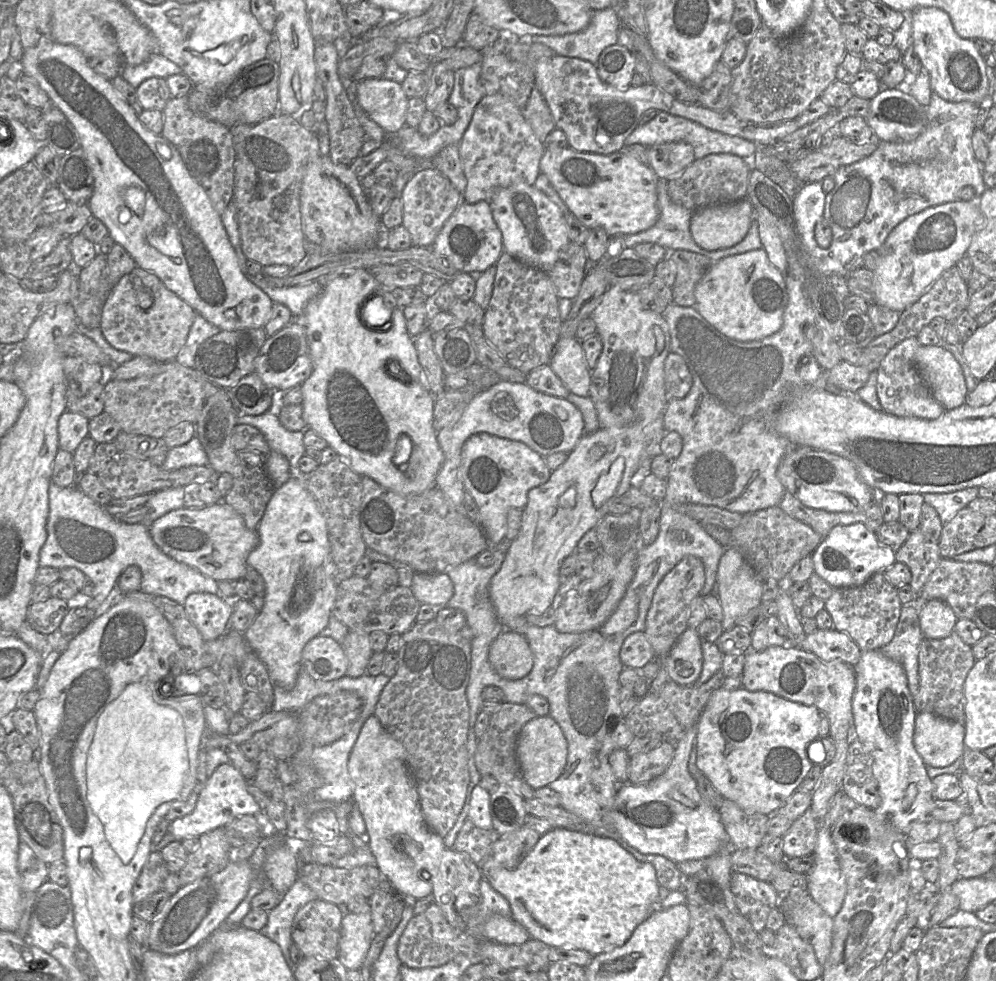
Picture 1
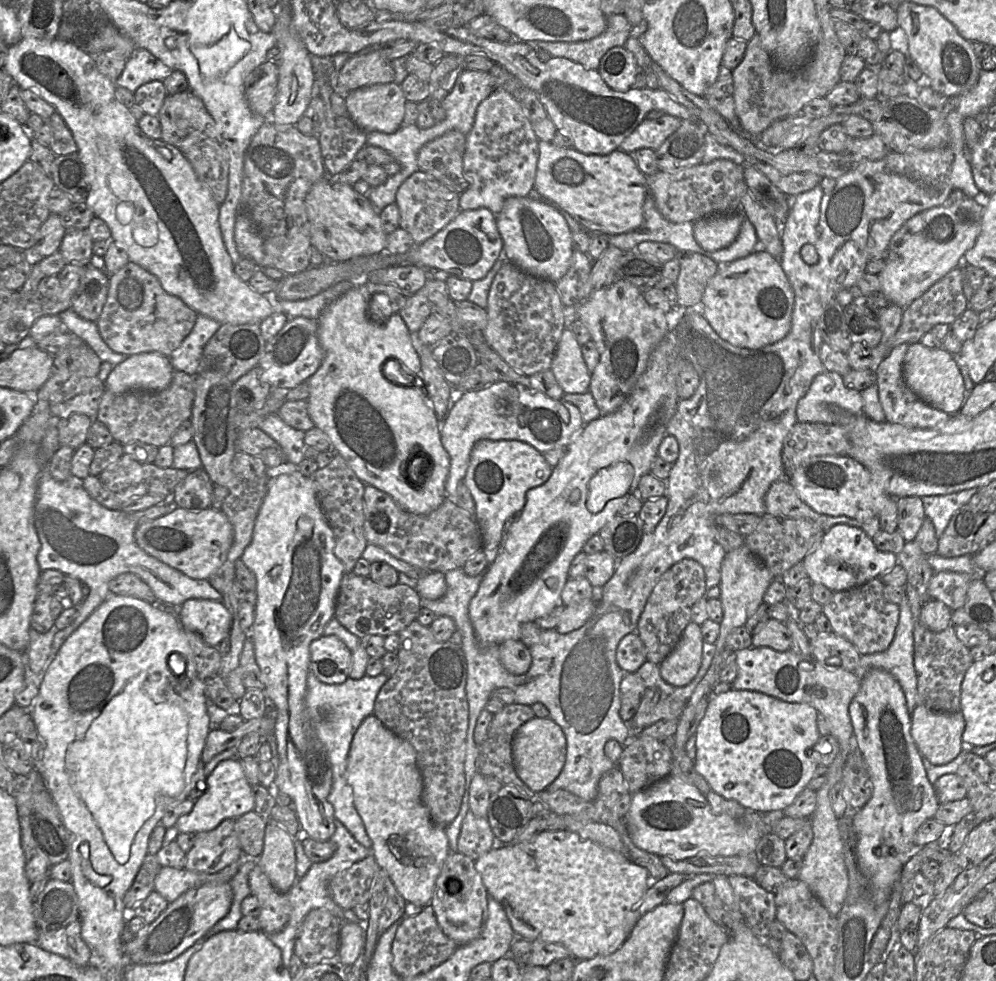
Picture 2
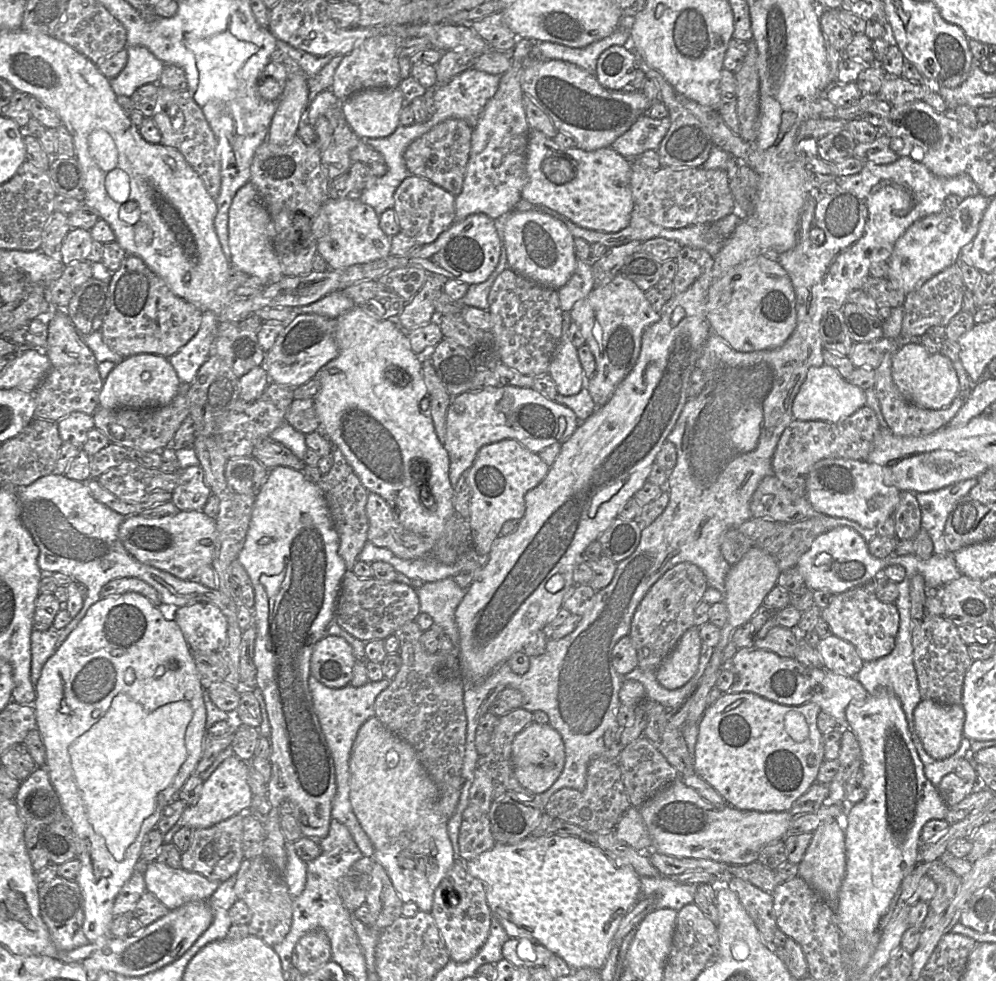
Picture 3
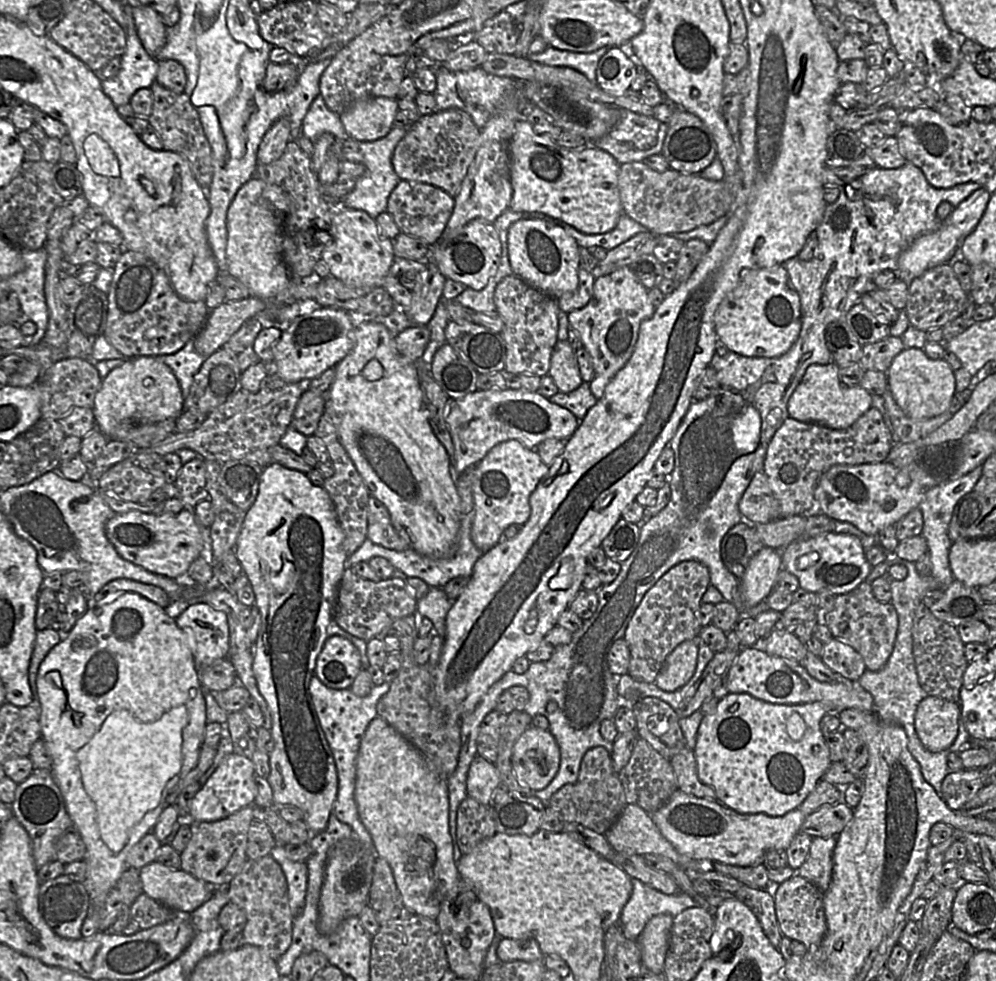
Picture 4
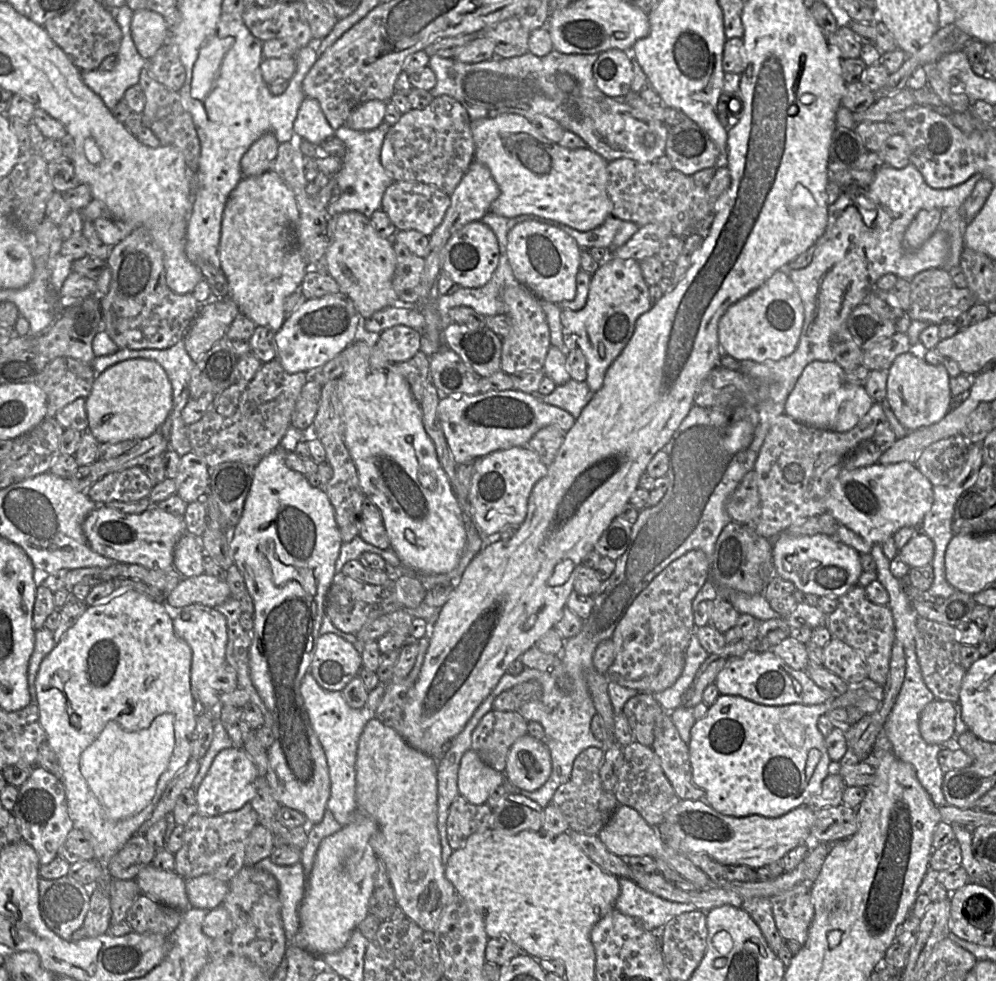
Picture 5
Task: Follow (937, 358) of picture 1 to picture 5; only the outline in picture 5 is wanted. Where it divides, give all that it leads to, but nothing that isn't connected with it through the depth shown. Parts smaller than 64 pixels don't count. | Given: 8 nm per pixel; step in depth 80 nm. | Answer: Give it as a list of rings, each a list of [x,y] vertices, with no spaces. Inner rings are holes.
[[[903,353],[896,357],[888,370],[886,398],[898,421],[908,431],[913,431],[940,421],[949,412],[952,399],[949,382],[950,376],[943,364],[931,365],[925,361],[924,355]]]

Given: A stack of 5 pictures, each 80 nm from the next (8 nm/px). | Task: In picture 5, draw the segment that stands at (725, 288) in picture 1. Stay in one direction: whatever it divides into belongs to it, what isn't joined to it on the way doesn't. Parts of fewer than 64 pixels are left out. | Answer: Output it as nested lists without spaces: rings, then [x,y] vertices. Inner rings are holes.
[[[786,268],[727,308],[718,322],[718,341],[721,351],[739,362],[778,361],[797,348],[803,323],[804,306]]]

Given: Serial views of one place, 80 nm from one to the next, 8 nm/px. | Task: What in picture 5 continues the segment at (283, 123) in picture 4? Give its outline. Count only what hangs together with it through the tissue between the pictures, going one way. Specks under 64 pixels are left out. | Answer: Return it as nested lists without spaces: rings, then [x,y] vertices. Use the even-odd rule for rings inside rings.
[[[272,132],[263,134],[243,155],[240,166],[243,177],[258,176],[270,170],[278,153],[279,142]]]

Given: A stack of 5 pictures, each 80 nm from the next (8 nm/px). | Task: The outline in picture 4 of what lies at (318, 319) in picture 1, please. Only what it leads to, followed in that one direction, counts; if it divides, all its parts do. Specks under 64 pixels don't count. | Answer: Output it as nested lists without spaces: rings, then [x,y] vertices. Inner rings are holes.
[[[354,320],[354,347],[335,366],[335,378],[326,394],[325,411],[332,419],[337,430],[338,438],[347,454],[352,460],[357,472],[362,477],[371,496],[381,501],[389,511],[391,523],[399,535],[409,543],[409,548],[433,558],[441,558],[451,553],[460,529],[462,516],[460,513],[460,500],[456,486],[450,475],[450,459],[442,444],[435,436],[429,423],[429,411],[426,398],[420,384],[418,370],[415,362],[407,360],[396,348],[395,340],[387,327],[381,323],[365,320]]]

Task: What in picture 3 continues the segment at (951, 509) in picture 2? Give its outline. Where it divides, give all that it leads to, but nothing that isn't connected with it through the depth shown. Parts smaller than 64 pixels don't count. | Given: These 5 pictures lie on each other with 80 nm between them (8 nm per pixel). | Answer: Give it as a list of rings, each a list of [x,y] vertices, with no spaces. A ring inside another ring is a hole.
[[[969,478],[945,488],[916,493],[922,513],[922,528],[932,539],[934,554],[947,555],[944,531],[948,516],[956,503],[977,485],[978,478]]]

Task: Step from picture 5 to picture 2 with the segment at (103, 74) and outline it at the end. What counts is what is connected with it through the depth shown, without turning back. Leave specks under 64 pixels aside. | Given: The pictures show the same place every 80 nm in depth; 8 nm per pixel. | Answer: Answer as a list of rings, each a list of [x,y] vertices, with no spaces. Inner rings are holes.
[[[136,47],[127,59],[123,72],[114,82],[116,86],[134,93],[141,85],[153,80],[163,81],[172,72],[173,69],[151,52]]]

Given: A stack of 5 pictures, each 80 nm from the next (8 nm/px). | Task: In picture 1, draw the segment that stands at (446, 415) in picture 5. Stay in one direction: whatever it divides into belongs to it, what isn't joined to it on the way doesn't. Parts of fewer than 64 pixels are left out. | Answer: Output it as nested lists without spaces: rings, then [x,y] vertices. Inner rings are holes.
[[[500,381],[489,389],[477,394],[465,407],[460,418],[451,426],[437,432],[437,440],[444,453],[444,462],[436,477],[436,486],[445,494],[450,503],[460,508],[466,492],[461,480],[462,447],[473,434],[488,434],[520,441],[546,457],[557,452],[571,452],[584,435],[584,421],[581,411],[565,398],[559,398],[534,390],[528,384]]]

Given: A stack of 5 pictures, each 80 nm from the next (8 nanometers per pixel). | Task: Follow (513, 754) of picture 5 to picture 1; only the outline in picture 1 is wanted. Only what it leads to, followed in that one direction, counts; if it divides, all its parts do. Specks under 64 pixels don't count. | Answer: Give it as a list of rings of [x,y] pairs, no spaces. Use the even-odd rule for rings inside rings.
[[[536,716],[521,729],[517,744],[516,756],[524,780],[533,789],[549,786],[564,771],[567,761],[568,744],[558,723],[550,716]]]

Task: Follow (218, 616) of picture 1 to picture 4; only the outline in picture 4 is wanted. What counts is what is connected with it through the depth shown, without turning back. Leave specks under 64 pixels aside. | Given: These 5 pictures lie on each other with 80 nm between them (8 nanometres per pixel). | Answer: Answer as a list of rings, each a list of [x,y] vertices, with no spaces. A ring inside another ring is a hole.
[[[196,603],[174,620],[188,637],[197,671],[199,667],[228,657],[229,627],[224,612],[207,603]]]

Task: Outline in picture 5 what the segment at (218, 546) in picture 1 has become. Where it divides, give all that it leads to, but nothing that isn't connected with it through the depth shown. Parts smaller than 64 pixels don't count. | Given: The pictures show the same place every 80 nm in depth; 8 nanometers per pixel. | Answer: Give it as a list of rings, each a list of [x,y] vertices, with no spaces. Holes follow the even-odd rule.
[[[98,505],[87,516],[82,527],[90,547],[98,554],[118,563],[138,564],[156,570],[174,567],[174,548],[187,532],[184,516],[165,512],[156,506],[151,506],[141,514],[127,514]]]

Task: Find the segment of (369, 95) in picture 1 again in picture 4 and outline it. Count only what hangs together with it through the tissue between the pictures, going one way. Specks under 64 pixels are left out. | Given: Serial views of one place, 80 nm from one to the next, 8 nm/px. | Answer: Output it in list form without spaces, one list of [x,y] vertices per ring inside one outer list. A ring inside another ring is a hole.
[[[370,97],[351,104],[340,119],[349,137],[374,141],[388,133],[398,109],[397,98]]]

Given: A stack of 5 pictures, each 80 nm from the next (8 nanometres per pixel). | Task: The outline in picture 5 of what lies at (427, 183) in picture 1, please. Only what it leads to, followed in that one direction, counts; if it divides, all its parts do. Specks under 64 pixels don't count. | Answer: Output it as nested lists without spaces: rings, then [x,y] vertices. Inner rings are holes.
[[[393,181],[386,189],[381,209],[397,230],[416,230],[430,237],[441,224],[450,205],[450,197],[433,185],[420,182]]]

